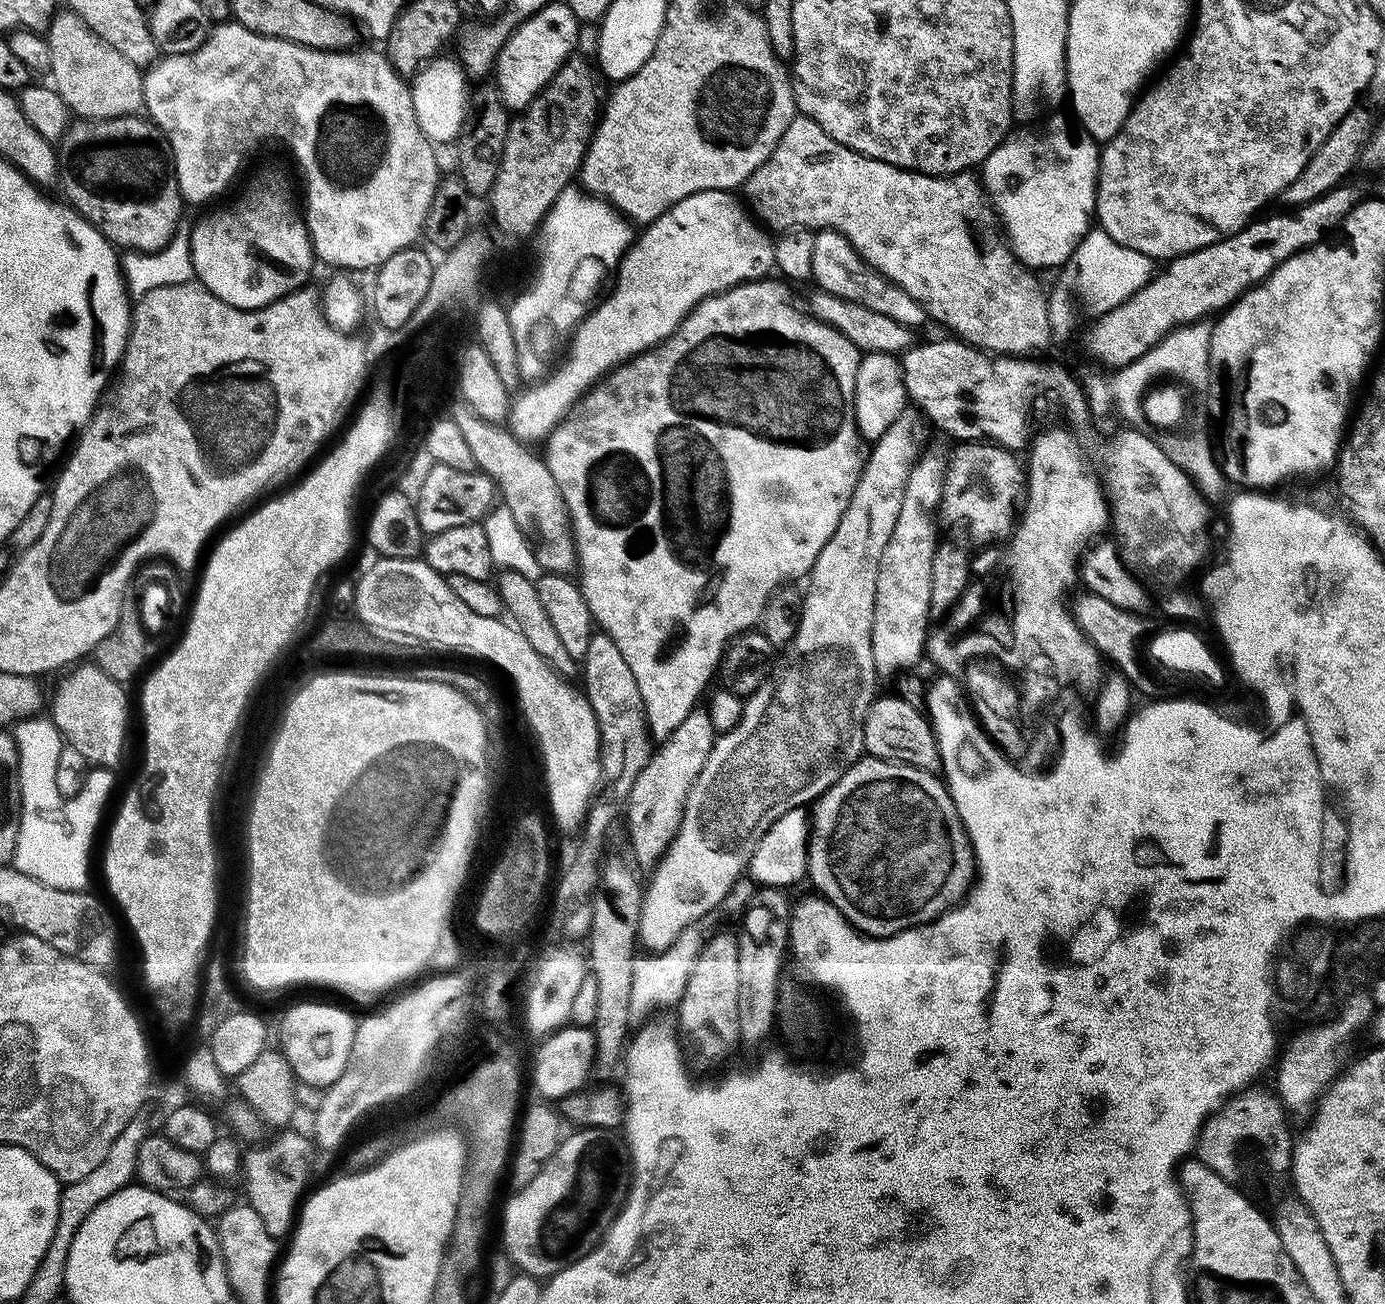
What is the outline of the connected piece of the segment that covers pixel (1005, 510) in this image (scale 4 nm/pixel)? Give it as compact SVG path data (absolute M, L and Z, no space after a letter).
M960 442L955 447L944 469L939 519L952 524L948 526L963 526L980 546L1000 542L996 540L1007 541L1014 531L1018 505L1026 492L1026 468L1021 457L1019 460L1015 451L991 442Z

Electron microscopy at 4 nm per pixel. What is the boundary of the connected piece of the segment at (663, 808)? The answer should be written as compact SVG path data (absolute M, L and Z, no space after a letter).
M693 710L674 730L674 734L667 737L661 746L653 753L642 773L634 782L634 789L628 795L628 802L625 805L624 818L628 820L629 847L637 853L637 860L642 868L655 867L657 861L664 856L670 842L675 838L681 826L682 814L686 798L689 796L690 788L697 780L698 774L705 765L706 758L715 744L716 731L707 711Z

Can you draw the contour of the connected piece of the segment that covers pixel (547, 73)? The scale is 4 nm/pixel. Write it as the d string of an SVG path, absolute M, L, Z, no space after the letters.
M549 2L530 18L521 20L496 55L494 65L494 83L508 109L519 114L526 106L530 106L530 102L534 102L534 98L548 85L550 78L554 78L554 74L558 74L569 56L577 51L580 28L582 21L574 14L574 10L570 10L567 2Z

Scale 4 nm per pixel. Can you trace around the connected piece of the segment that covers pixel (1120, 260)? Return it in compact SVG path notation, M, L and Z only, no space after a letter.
M1099 226L1089 228L1082 242L1078 242L1070 261L1071 268L1072 280L1092 314L1114 310L1114 306L1126 302L1126 298L1149 284L1154 275L1154 261L1150 257L1138 250L1130 250L1130 246L1122 246L1122 242L1114 242L1114 238Z

